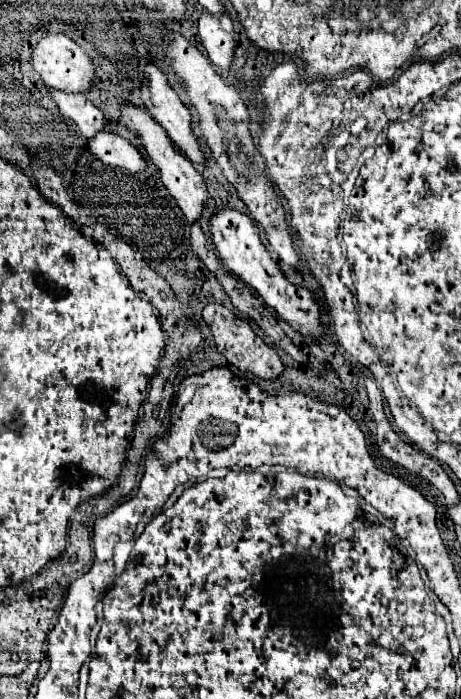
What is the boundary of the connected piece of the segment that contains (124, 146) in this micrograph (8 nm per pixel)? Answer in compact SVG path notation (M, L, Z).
M111 131L97 133L97 137L89 143L89 149L105 165L123 167L133 173L143 173L147 169L147 163L141 157L139 149L117 133Z

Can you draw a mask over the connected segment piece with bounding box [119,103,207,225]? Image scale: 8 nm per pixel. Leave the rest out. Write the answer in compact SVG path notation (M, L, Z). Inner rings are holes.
M121 103L119 105L119 111L121 111L121 125L129 127L131 131L135 131L141 139L143 139L143 145L145 145L145 157L159 169L159 175L161 175L161 181L163 185L169 189L171 197L177 201L177 205L183 209L187 221L193 225L201 219L203 215L203 207L207 203L207 183L205 179L201 177L201 173L193 167L193 163L183 157L177 149L173 149L171 145L171 139L167 135L167 131L145 111L137 109L135 105L127 105L127 103Z

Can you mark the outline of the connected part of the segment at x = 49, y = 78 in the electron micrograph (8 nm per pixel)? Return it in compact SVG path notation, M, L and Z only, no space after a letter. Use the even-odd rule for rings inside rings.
M51 33L39 41L39 45L33 51L33 69L41 75L45 85L67 91L67 93L81 93L81 91L91 91L95 85L95 65L91 57L67 35L63 33Z

